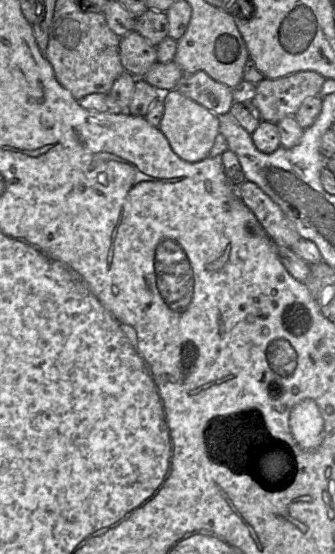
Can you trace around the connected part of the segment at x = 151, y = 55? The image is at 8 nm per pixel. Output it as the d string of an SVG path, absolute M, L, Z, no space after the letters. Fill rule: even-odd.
M134 30L120 39L120 60L124 70L136 78L143 78L158 62L156 48Z

